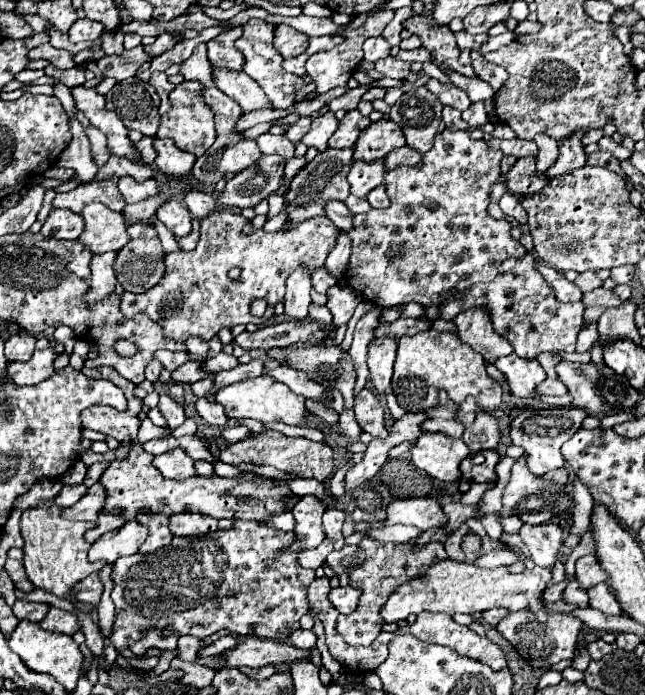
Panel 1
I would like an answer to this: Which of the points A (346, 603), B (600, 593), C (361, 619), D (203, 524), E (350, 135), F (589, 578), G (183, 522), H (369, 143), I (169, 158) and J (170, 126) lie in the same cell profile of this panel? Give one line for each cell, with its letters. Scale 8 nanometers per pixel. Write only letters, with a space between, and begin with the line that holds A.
A
B
C
D G
E
F
H
I
J

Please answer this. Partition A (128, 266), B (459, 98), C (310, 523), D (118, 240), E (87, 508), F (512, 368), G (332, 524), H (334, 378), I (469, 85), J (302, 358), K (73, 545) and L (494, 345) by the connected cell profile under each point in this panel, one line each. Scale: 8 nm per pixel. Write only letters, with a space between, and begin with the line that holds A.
A
B
C
D
E
F
G
H J
I
K
L

